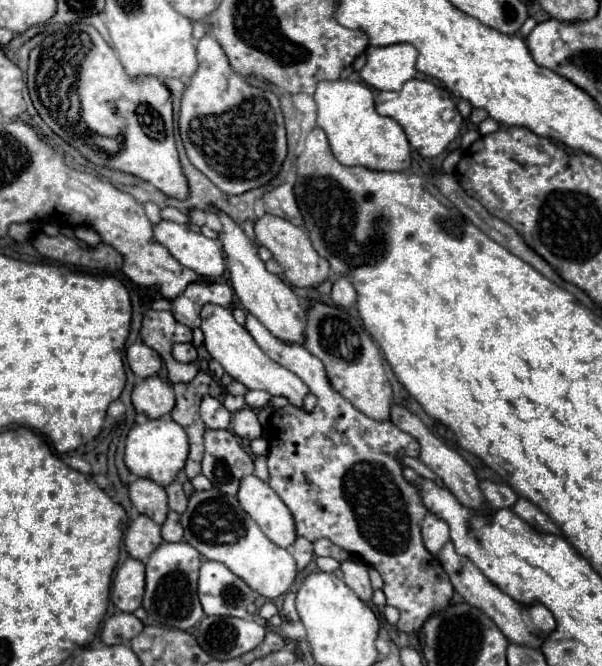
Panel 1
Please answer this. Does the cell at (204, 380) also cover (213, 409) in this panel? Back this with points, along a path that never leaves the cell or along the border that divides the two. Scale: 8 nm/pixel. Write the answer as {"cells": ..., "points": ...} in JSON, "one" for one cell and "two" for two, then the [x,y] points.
{"cells":"two","points":[[206,429],[205,423],[203,422],[203,420],[201,420],[200,401],[203,399],[203,396],[206,395],[218,397]]}

